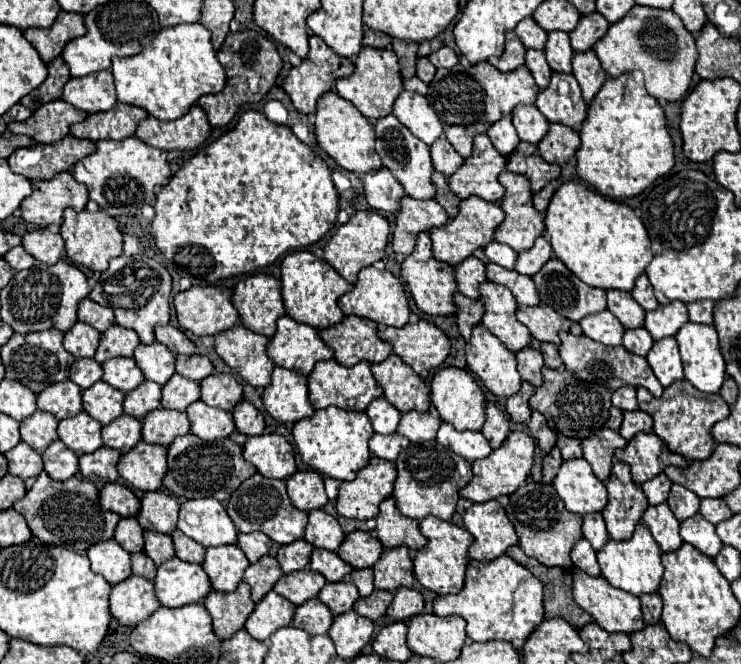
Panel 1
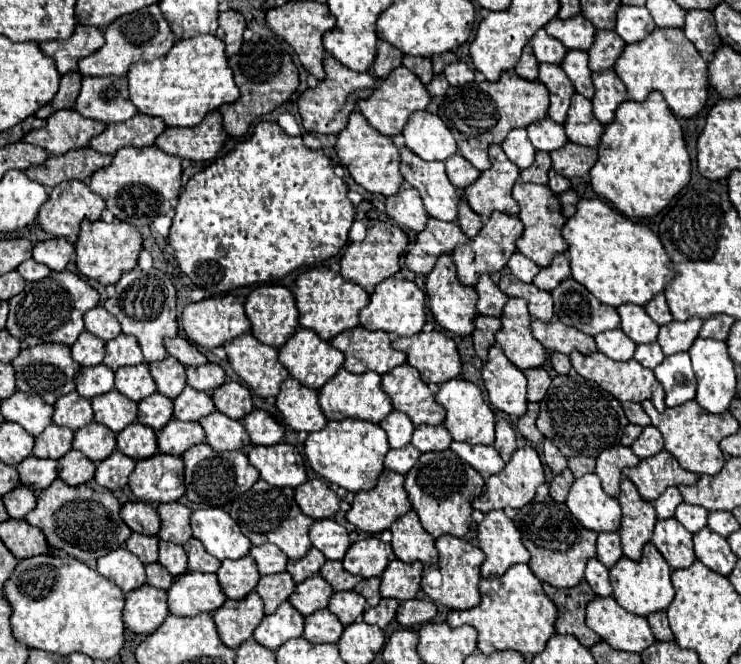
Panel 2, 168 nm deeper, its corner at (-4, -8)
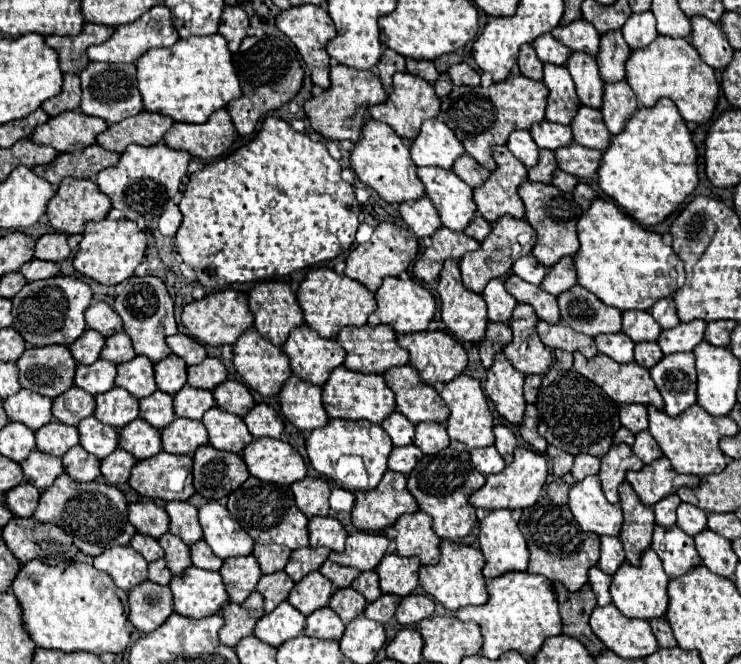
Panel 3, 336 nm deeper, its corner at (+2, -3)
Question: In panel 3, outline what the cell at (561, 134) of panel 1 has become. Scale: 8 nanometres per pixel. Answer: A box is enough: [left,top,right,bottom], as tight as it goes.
[555,142,603,178]

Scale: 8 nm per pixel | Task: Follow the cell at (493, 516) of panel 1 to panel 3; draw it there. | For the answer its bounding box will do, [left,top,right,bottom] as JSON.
[479,510,529,578]

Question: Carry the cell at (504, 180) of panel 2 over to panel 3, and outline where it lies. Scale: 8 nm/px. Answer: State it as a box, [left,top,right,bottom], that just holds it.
[475,146,527,222]

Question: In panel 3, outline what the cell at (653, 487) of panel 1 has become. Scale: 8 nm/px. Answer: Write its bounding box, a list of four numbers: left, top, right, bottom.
[653,494,681,526]

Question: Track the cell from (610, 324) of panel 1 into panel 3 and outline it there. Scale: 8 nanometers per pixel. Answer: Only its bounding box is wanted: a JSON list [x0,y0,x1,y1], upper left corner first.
[595,332,635,364]

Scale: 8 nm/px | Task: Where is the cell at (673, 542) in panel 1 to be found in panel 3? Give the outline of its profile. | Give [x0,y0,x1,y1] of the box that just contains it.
[651,526,703,578]

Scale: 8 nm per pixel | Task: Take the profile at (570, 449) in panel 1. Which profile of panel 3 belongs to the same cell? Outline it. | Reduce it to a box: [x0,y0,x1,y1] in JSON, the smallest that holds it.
[571,454,599,482]

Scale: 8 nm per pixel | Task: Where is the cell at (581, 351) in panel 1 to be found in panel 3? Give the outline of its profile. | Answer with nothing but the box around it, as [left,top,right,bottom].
[573,352,663,410]

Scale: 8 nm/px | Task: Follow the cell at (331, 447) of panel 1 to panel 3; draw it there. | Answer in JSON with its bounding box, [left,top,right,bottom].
[307,420,393,490]

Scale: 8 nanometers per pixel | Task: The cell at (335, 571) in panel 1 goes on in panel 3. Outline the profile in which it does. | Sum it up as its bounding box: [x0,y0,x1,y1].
[319,562,359,588]

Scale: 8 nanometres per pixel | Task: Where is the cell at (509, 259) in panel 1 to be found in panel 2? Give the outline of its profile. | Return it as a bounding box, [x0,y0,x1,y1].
[507,253,539,283]

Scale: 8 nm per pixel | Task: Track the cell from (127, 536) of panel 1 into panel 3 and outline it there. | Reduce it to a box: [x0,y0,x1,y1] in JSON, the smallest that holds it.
[131,534,163,562]

